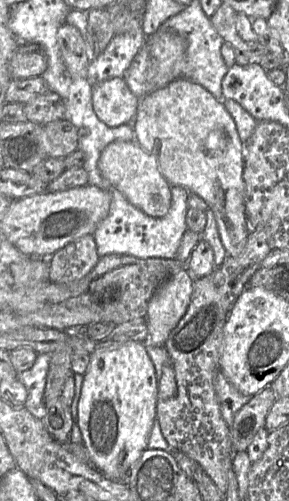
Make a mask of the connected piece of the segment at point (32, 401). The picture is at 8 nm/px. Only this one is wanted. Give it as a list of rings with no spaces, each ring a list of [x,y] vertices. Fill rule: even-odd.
[[[39,353],[29,369],[18,373],[18,380],[27,389],[27,399],[24,407],[41,421],[46,414],[44,390],[51,357],[52,353]]]

